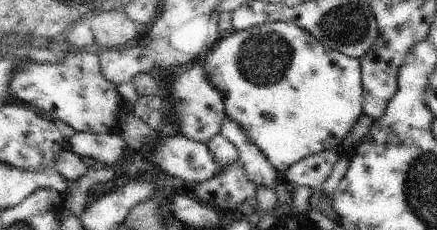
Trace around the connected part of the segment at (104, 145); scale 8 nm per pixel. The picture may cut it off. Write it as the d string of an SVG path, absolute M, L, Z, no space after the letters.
M75 133L67 141L67 149L79 157L91 157L97 167L111 167L119 159L123 159L127 145L117 135L91 135L91 133Z

